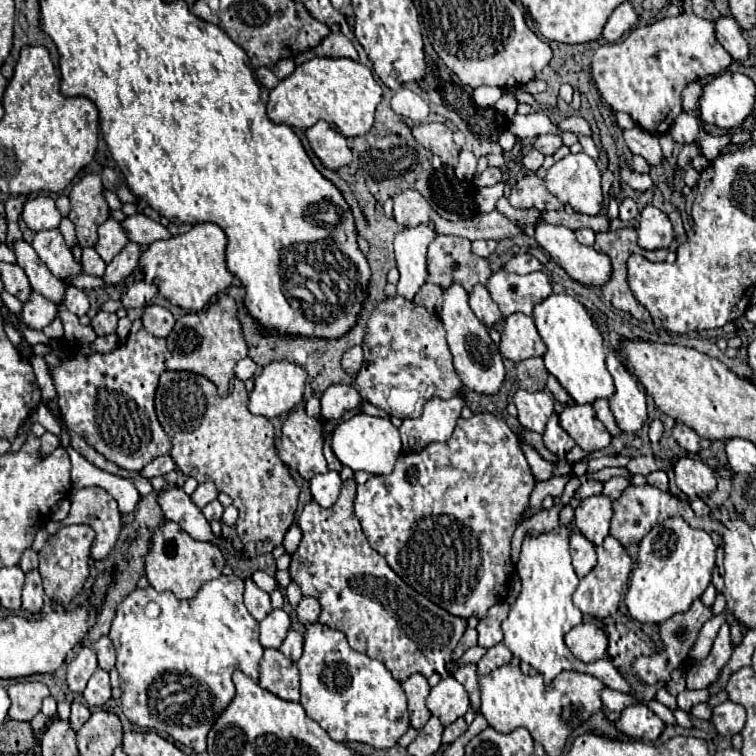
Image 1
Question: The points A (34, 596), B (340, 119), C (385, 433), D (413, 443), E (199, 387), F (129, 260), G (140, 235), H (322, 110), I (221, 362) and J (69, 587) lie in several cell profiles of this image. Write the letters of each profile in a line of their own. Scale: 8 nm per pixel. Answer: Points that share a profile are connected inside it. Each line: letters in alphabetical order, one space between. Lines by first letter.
A
B H
C
D
E
F
G
I
J

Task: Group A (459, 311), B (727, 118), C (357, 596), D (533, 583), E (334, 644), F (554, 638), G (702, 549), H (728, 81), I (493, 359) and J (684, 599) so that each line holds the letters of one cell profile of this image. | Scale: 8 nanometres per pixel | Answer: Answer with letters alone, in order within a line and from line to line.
A I
B H
C
D F
E
G J

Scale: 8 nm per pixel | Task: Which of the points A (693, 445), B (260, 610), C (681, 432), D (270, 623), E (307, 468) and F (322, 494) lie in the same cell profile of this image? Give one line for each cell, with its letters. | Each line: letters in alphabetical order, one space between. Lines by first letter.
A C
B
D
E
F

